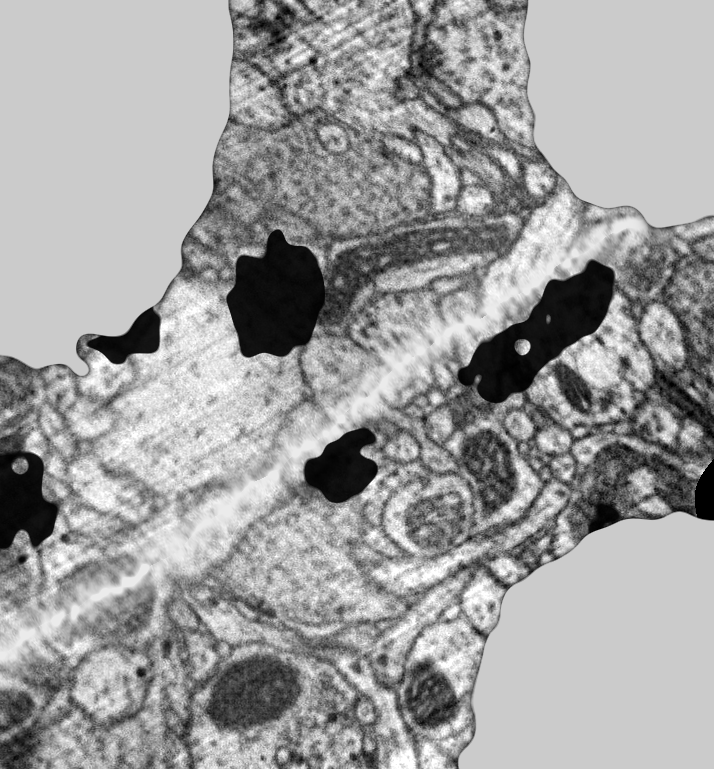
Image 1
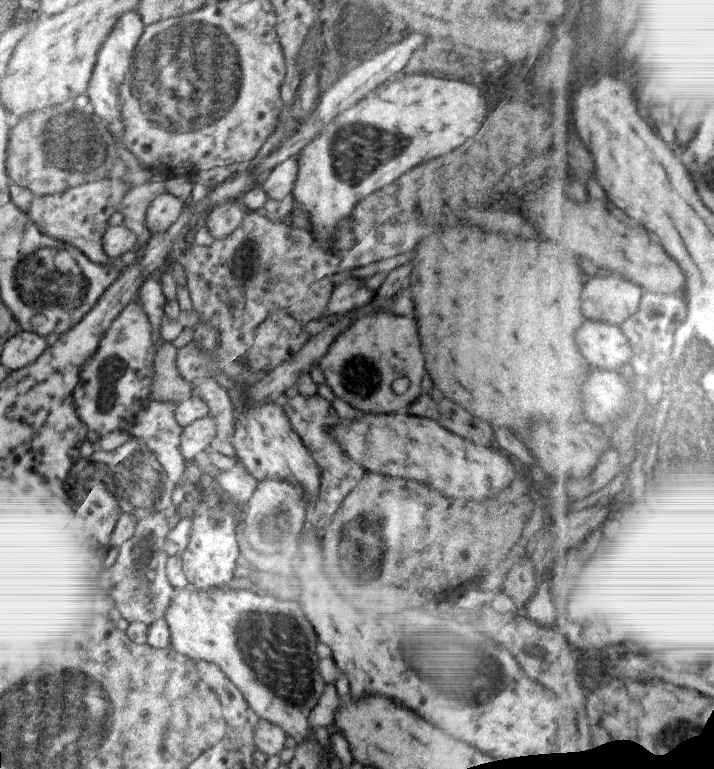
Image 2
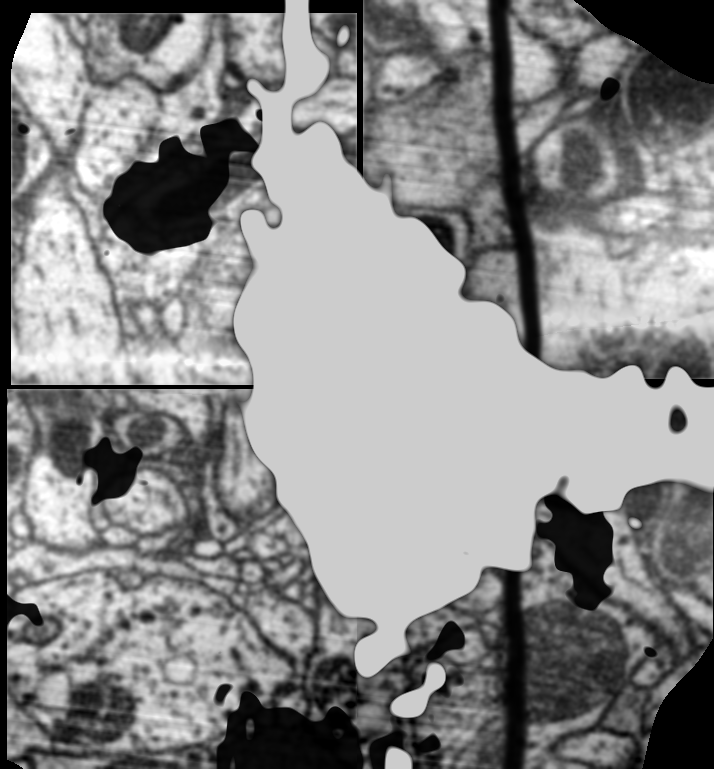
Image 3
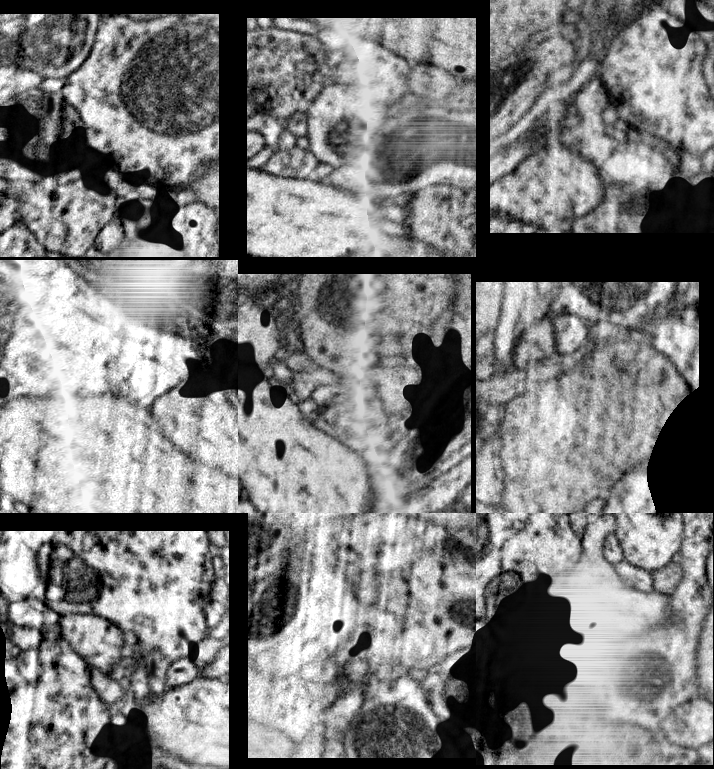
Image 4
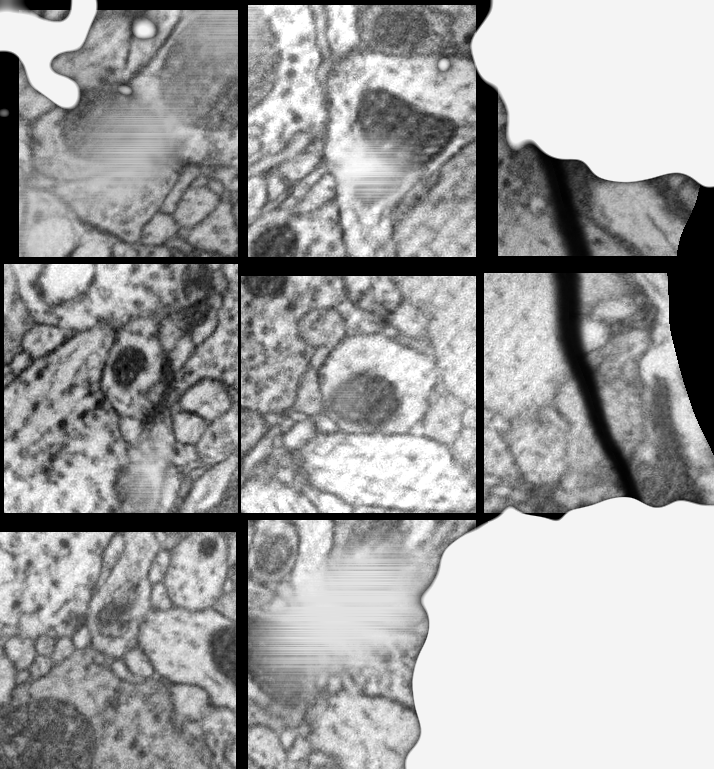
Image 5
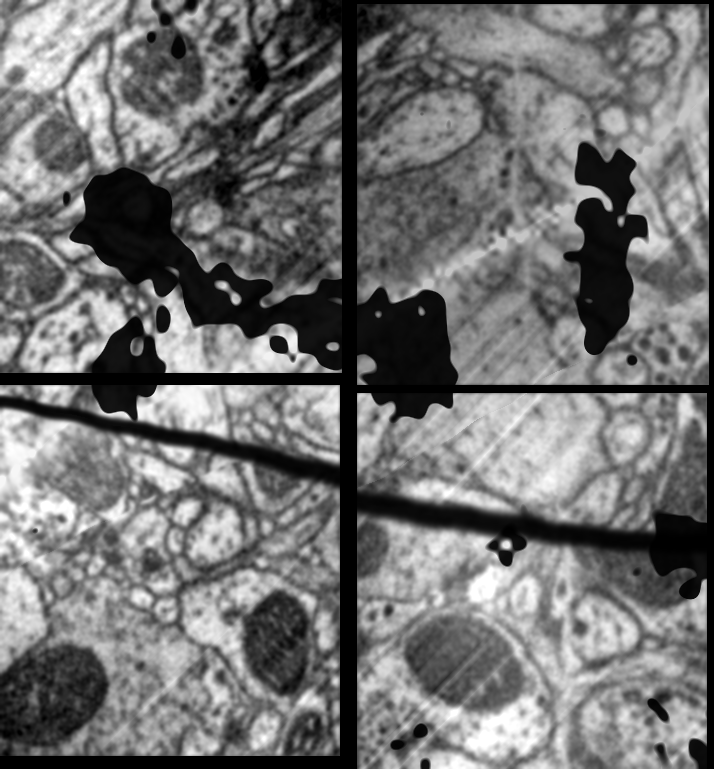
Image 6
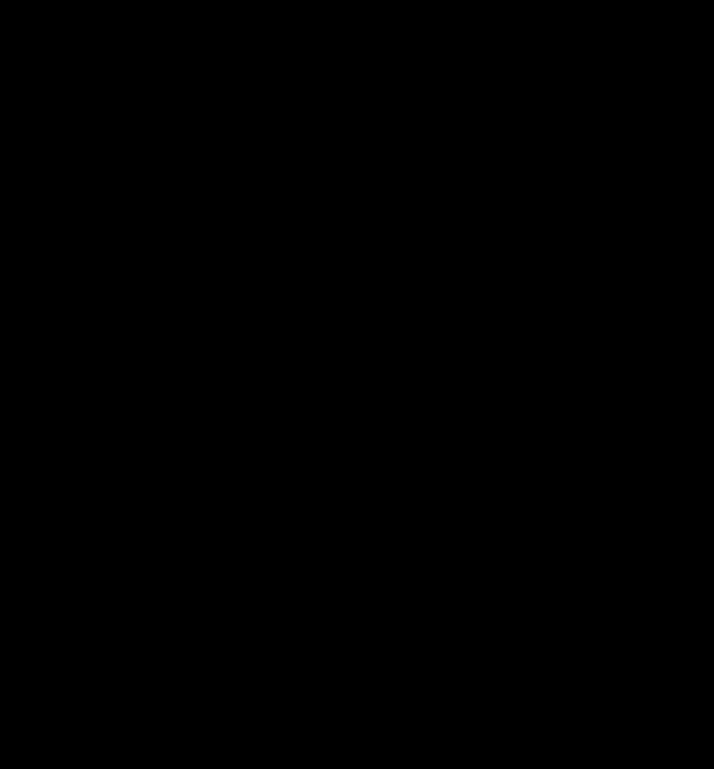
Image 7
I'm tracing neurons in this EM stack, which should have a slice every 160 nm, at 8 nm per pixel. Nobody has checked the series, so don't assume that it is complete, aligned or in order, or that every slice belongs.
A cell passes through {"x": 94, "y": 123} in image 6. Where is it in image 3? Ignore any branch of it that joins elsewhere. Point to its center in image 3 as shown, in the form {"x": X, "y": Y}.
{"x": 615, "y": 752}

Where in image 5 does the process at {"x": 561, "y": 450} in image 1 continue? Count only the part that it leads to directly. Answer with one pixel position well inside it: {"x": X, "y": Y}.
{"x": 209, "y": 399}

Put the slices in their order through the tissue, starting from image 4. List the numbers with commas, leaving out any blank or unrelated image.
4, 3, 5, 2, 6, 1

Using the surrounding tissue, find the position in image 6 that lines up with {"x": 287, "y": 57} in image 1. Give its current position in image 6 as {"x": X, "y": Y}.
{"x": 403, "y": 87}

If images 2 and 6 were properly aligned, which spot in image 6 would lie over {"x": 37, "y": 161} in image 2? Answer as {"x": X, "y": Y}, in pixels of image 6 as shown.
{"x": 10, "y": 160}

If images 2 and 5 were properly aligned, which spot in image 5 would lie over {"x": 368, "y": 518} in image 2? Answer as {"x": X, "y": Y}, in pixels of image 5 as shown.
{"x": 376, "y": 536}

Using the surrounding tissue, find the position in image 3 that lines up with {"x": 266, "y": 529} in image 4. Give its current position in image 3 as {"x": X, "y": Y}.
{"x": 696, "y": 368}

